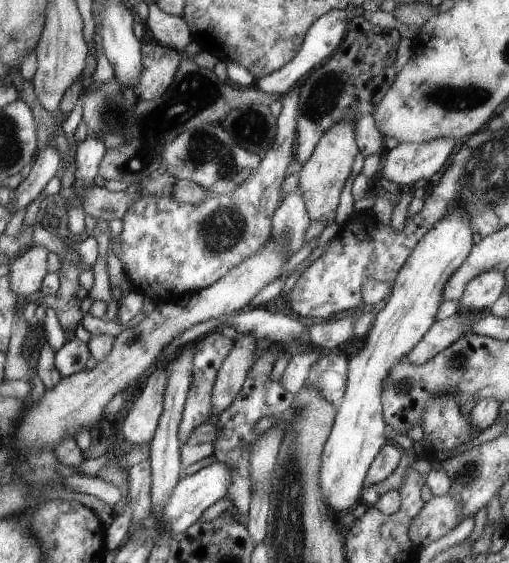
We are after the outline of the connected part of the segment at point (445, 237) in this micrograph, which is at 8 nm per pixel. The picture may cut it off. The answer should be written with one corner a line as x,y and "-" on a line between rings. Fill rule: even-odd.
452,210
440,218
402,265
391,283
389,295
376,310
374,321
367,327
359,351
347,360
347,384
341,401
336,406
333,424
321,453
319,486
333,517
340,509
350,508
358,501
363,489
363,479
375,455
388,442
381,399
384,381
392,367
407,355
416,342
435,322
434,314
448,278
463,265
472,249
472,233
467,214

